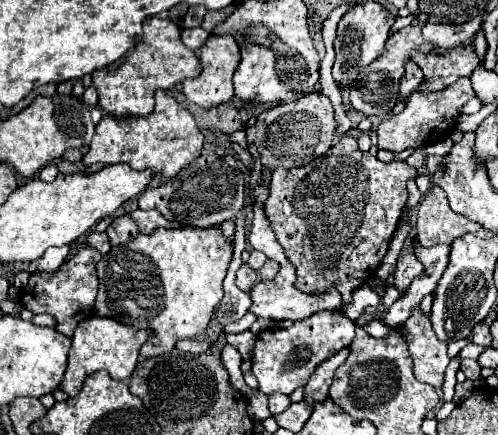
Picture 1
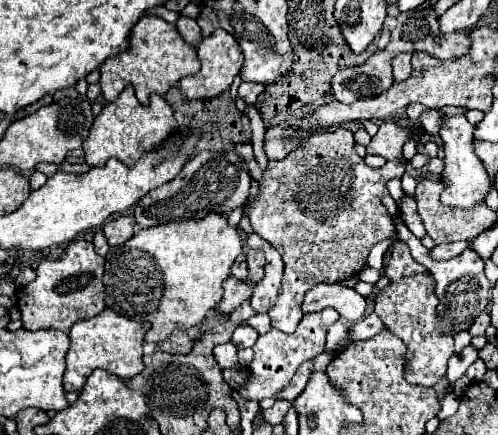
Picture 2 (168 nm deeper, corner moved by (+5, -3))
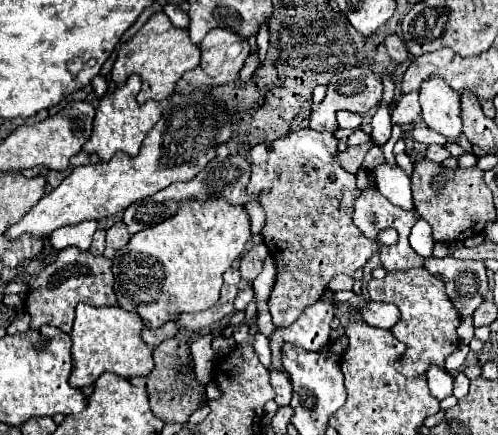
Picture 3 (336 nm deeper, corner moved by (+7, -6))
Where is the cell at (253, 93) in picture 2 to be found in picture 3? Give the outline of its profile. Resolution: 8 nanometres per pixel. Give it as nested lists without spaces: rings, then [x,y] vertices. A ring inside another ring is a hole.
[[[265,23],[261,26],[257,36],[257,45],[258,45],[258,53],[259,53],[259,65],[257,69],[262,67],[262,63],[267,55],[268,47],[269,47],[269,32],[268,32],[268,24]]]

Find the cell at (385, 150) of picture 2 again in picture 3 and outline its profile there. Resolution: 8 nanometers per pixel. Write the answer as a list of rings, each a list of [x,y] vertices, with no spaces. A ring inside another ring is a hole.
[[[369,140],[367,144],[359,144],[359,146],[347,148],[345,152],[339,154],[341,166],[343,166],[347,172],[357,172],[357,170],[361,168],[361,162],[363,162],[365,154],[367,154],[371,148],[375,148],[375,142],[373,142],[373,140]]]

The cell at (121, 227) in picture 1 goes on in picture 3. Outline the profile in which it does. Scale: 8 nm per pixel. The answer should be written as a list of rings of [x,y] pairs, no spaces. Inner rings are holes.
[[[117,222],[107,230],[107,240],[105,242],[107,242],[109,250],[119,250],[129,242],[129,238],[131,238],[131,234],[129,234],[127,226],[123,222]]]

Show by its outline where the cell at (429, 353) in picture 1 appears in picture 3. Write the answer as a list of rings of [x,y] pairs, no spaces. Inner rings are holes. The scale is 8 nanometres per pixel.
[[[413,268],[407,272],[387,272],[383,280],[369,280],[367,292],[371,300],[391,302],[401,310],[401,322],[393,326],[393,336],[407,344],[405,354],[395,362],[395,368],[407,376],[425,376],[429,366],[445,368],[445,358],[455,352],[459,338],[455,334],[461,318],[445,294],[445,284],[441,278],[429,274],[423,268]]]

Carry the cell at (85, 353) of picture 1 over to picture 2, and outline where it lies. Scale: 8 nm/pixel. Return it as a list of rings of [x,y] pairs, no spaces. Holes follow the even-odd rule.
[[[105,309],[101,311],[99,315],[91,317],[91,319],[81,319],[75,323],[75,327],[71,327],[71,347],[69,347],[69,353],[67,353],[67,371],[65,371],[65,379],[63,379],[63,387],[65,391],[81,391],[87,377],[99,367],[99,369],[105,369],[105,371],[111,371],[113,375],[119,375],[121,379],[129,379],[129,377],[135,377],[137,373],[143,371],[143,349],[141,349],[141,343],[144,342],[145,334],[151,327],[150,323],[135,321],[135,319],[129,319],[129,317],[123,317],[111,309]]]

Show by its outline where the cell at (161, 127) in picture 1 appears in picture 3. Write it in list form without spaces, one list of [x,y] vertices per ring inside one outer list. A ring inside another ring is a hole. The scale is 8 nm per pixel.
[[[129,76],[127,82],[105,94],[101,100],[99,100],[99,106],[97,106],[97,114],[95,114],[95,122],[93,122],[93,134],[91,138],[87,140],[87,144],[83,146],[89,154],[97,154],[101,158],[101,162],[105,160],[111,160],[111,156],[115,152],[125,152],[129,156],[137,156],[139,152],[139,146],[143,142],[143,138],[147,136],[147,132],[157,124],[157,120],[161,118],[161,108],[159,108],[159,102],[155,100],[149,100],[145,102],[143,106],[137,104],[135,96],[139,92],[139,86],[141,86],[141,78],[139,76]]]

